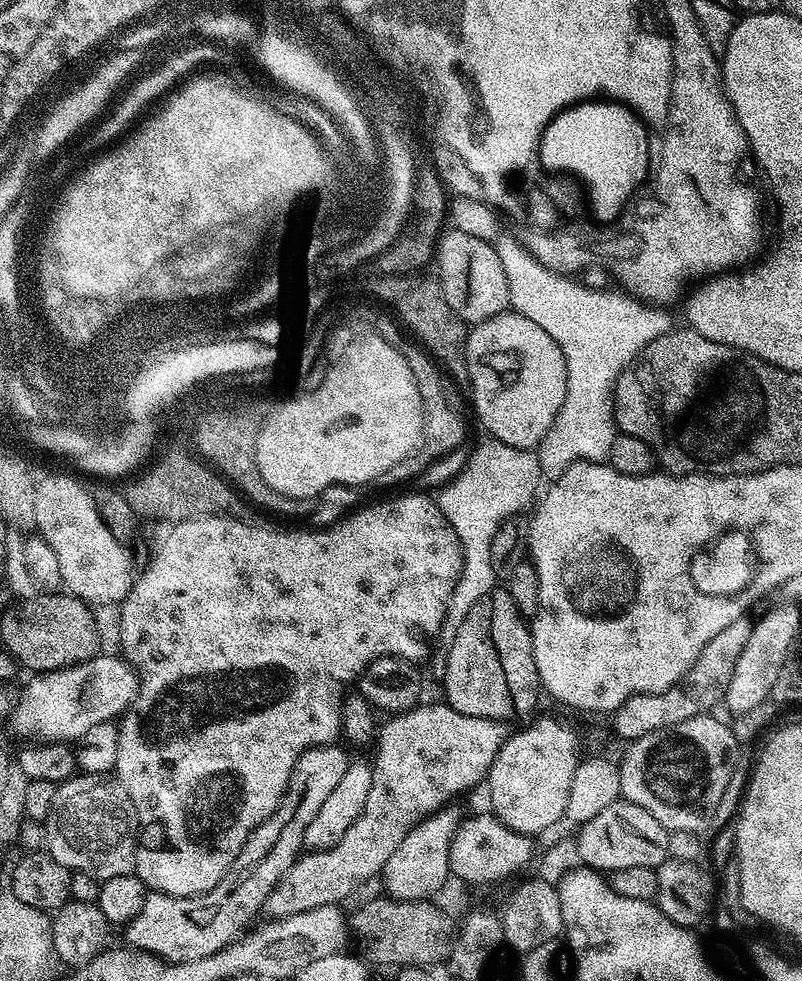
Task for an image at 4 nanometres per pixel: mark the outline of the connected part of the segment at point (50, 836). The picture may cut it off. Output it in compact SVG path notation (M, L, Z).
M73 775L57 787L50 814L42 821L46 851L72 872L85 872L100 881L130 876L136 870L138 821L130 794L112 778Z

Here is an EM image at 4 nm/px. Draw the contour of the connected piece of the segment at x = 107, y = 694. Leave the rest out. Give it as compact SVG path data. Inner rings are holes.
M97 654L73 668L59 668L57 672L41 672L31 677L32 681L21 690L17 700L15 697L10 708L12 732L24 740L20 742L35 742L37 745L75 742L90 730L90 726L98 726L101 717L97 714L122 714L128 709L136 697L136 673L119 655L104 655ZM43 712L56 713L44 720Z

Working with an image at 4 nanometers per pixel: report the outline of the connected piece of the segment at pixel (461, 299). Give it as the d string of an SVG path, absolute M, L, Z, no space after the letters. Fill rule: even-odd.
M455 230L445 231L438 241L434 260L437 265L440 263L439 291L443 292L454 316L459 317L464 324L468 326L481 324L509 307L506 270L502 270L502 262L498 258L498 254L492 249L489 241L476 238L474 234L466 234Z

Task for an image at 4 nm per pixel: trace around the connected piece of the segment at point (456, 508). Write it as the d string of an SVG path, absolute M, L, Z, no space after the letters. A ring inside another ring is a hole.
M487 442L487 443L488 443L488 444L484 444L484 445L482 445L482 446L481 446L481 448L476 448L476 449L474 449L474 450L473 450L473 452L472 452L472 457L470 457L470 458L469 458L469 460L468 460L468 461L466 461L466 462L465 462L465 464L464 464L464 469L462 469L462 470L461 470L461 472L460 472L460 473L458 473L458 474L457 474L457 476L456 476L456 477L454 477L454 478L453 478L453 480L452 480L452 481L450 481L450 482L449 482L449 484L448 484L448 485L446 485L446 486L445 486L445 488L444 488L444 489L442 489L442 490L441 490L441 492L440 492L440 496L439 496L439 495L438 495L438 503L439 503L439 505L440 505L440 509L441 509L441 510L442 510L442 514L443 514L443 515L444 515L444 516L445 516L445 518L447 518L447 519L448 519L448 521L449 521L449 522L450 522L450 526L451 526L451 527L452 527L452 529L453 529L453 530L454 530L454 534L455 534L455 535L456 535L456 537L458 537L458 538L459 538L459 540L460 540L460 549L461 549L461 550L462 550L462 554L463 554L463 555L464 555L464 570L463 570L463 572L461 572L461 573L460 573L460 577L459 577L459 578L458 578L458 582L457 582L457 583L456 583L456 585L455 585L455 586L454 586L454 594L453 594L453 595L452 595L452 597L451 597L451 598L450 598L450 602L449 602L449 603L448 603L448 605L446 605L446 607L445 607L445 609L444 609L444 625L443 625L443 626L442 626L442 627L440 627L440 631L439 631L439 633L438 633L438 636L439 636L439 639L440 639L440 638L442 638L442 639L444 639L444 642L450 642L450 641L451 641L451 640L453 640L453 638L454 638L454 637L455 637L455 636L456 636L456 631L457 631L457 630L458 630L458 626L462 626L462 622L463 622L463 621L464 621L464 619L465 619L465 618L466 618L466 614L470 614L470 610L471 610L471 609L472 609L472 608L473 608L473 607L474 607L474 606L475 606L475 605L476 605L476 603L478 603L478 601L480 601L480 600L481 600L481 599L482 599L482 598L486 598L486 594L490 594L490 593L491 593L491 592L492 592L492 589L493 589L493 588L495 588L495 587L497 587L497 584L498 584L498 578L497 578L497 577L496 577L496 575L495 575L495 574L494 574L494 566L493 566L493 565L492 565L492 563L491 563L491 562L490 562L490 542L491 542L491 541L492 541L492 539L493 539L493 538L494 538L494 534L495 534L495 533L496 533L496 531L498 531L498 529L500 529L500 524L501 524L501 522L502 522L502 521L503 521L503 520L511 520L511 519L513 519L513 518L516 518L516 517L519 517L519 516L520 516L520 515L521 515L521 513L523 513L523 512L520 512L520 511L522 511L522 510L523 510L523 508L524 508L524 507L526 507L526 506L527 506L527 504L528 504L528 503L530 503L530 504L529 504L529 505L531 505L531 504L532 504L532 503L533 503L533 501L535 501L535 500L536 500L536 499L537 499L537 496L538 496L538 492L535 492L535 490L534 490L534 489L532 489L532 488L536 488L536 487L538 487L538 486L539 486L539 484L542 484L542 477L541 477L541 474L540 474L540 469L539 469L539 466L540 466L540 458L539 458L539 455L537 455L537 453L536 453L536 452L535 452L535 451L532 451L532 450L529 450L529 449L526 449L526 448L511 448L511 447L510 447L510 446L506 446L506 445L505 445L505 444L501 444L501 443L499 443L499 442ZM512 460L513 460L513 462L514 462L514 463L516 463L516 464L521 464L521 466L522 466L522 467L524 467L524 468L532 468L532 469L530 469L530 470L529 470L529 472L528 472L528 484L529 484L529 486L530 486L530 487L532 487L532 488L523 488L523 486L522 486L522 485L520 485L520 484L516 484L516 485L512 485Z

